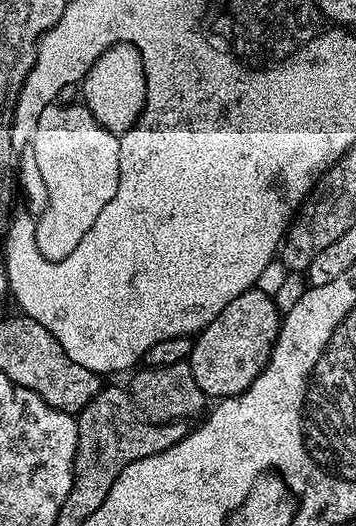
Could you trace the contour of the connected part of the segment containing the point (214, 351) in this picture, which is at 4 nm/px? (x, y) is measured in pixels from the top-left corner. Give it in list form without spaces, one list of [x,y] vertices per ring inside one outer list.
[[[258,288],[247,289],[238,299],[226,303],[222,315],[214,319],[201,333],[195,334],[188,366],[194,371],[198,387],[208,399],[236,397],[266,367],[272,346],[280,335],[282,314],[275,300]]]

